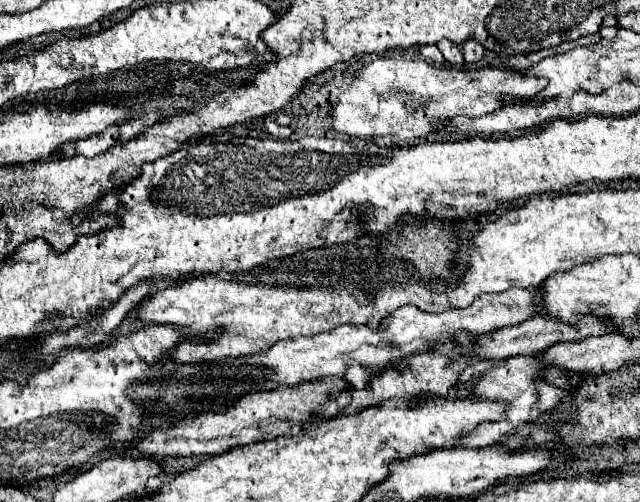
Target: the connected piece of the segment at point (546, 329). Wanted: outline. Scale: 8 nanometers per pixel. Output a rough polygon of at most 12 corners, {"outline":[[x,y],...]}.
{"outline":[[534,315],[474,341],[476,357],[538,355],[554,343],[616,333],[582,315],[574,325]]}

